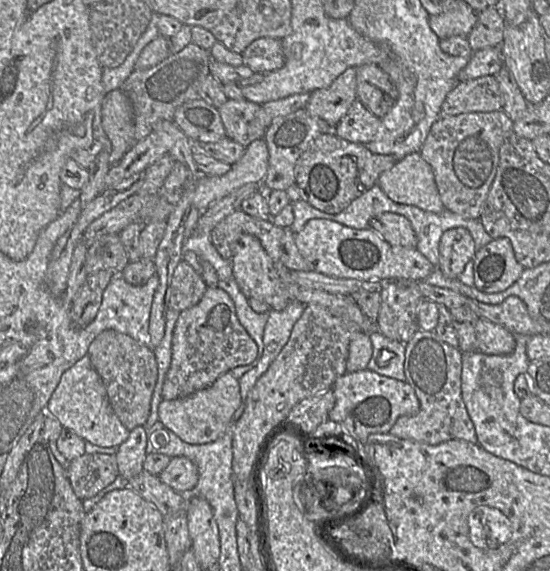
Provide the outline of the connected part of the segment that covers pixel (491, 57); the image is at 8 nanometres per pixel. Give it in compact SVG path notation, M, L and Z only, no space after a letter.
M500 47L484 48L472 52L467 65L458 75L458 82L482 76L495 76L502 65L502 53Z

